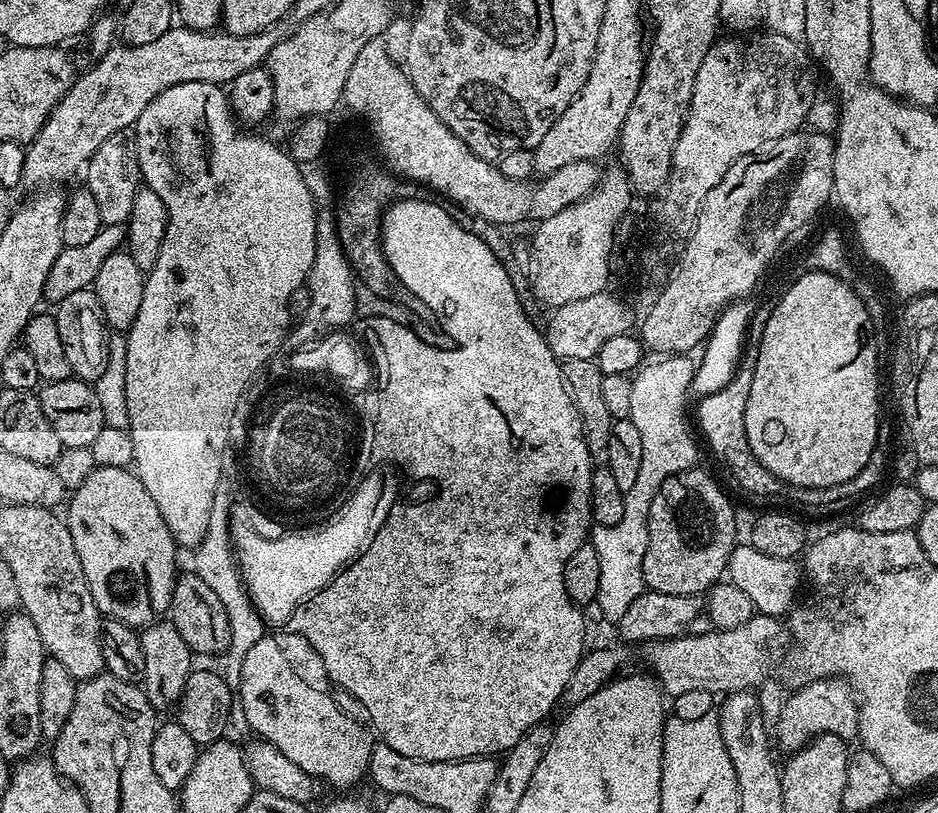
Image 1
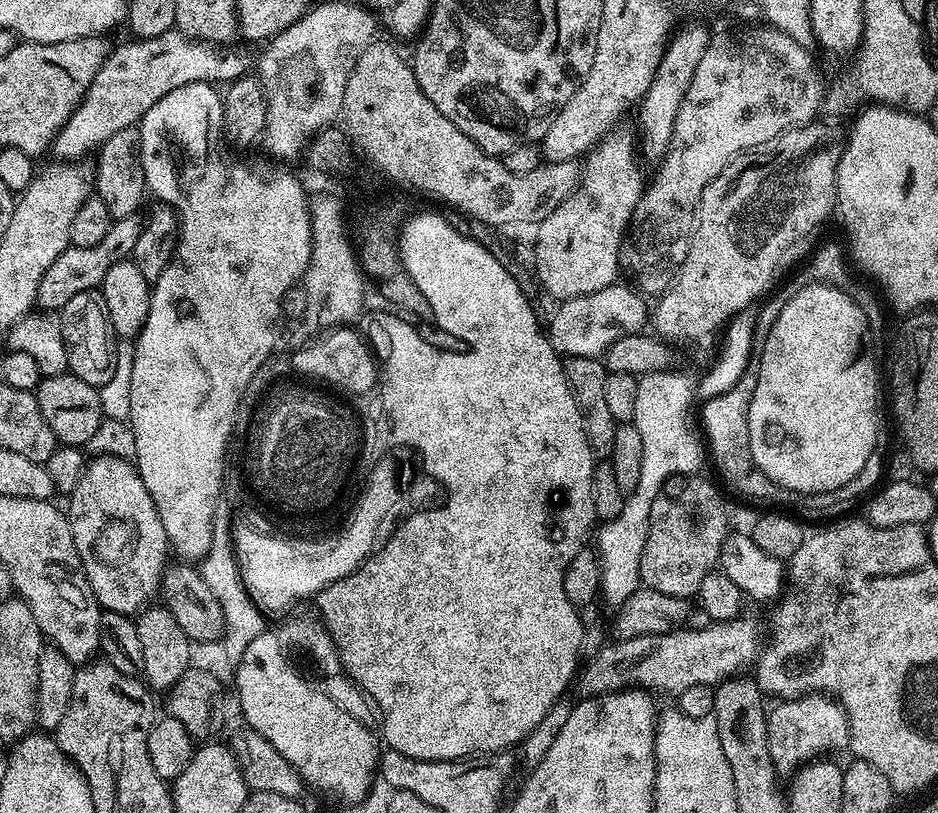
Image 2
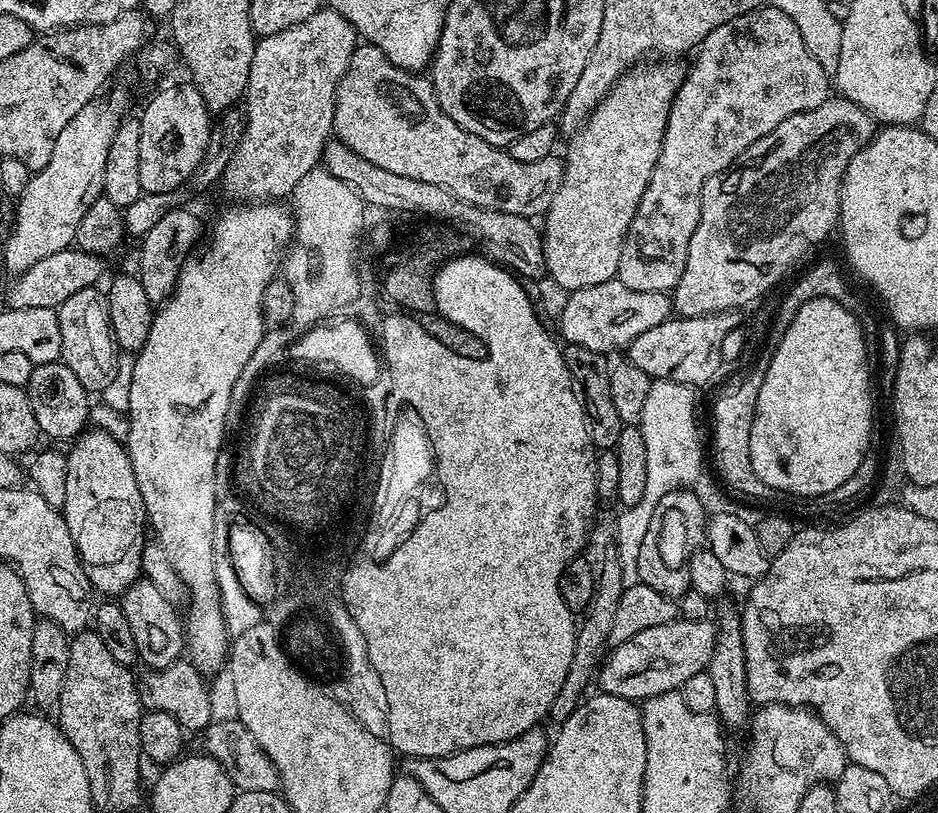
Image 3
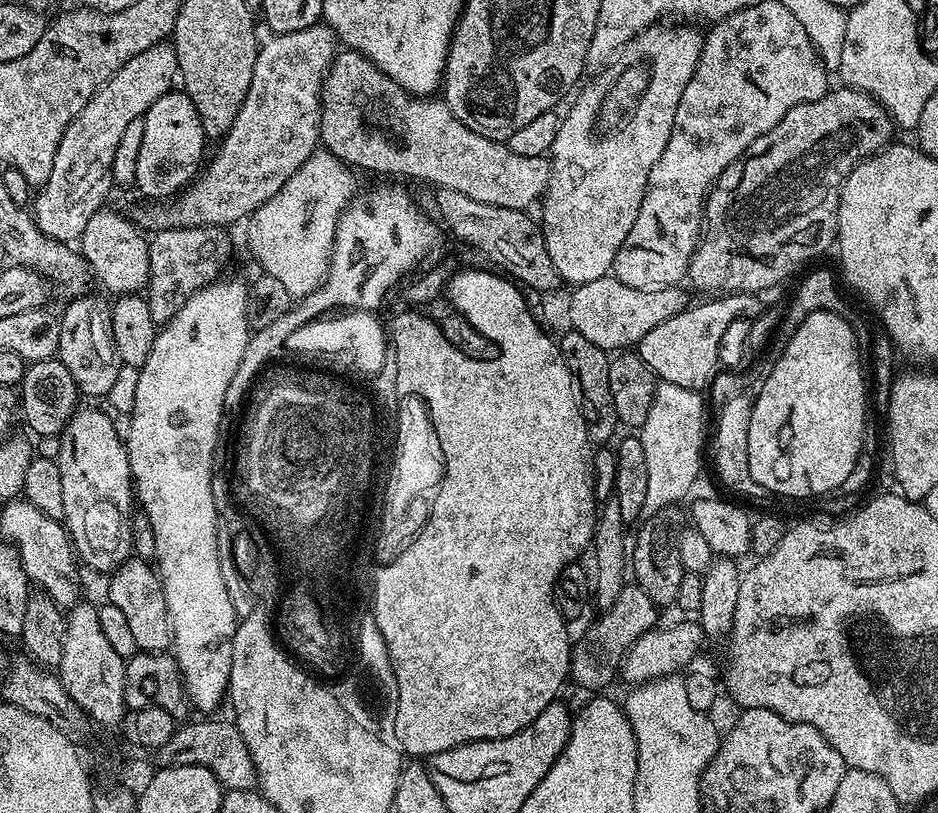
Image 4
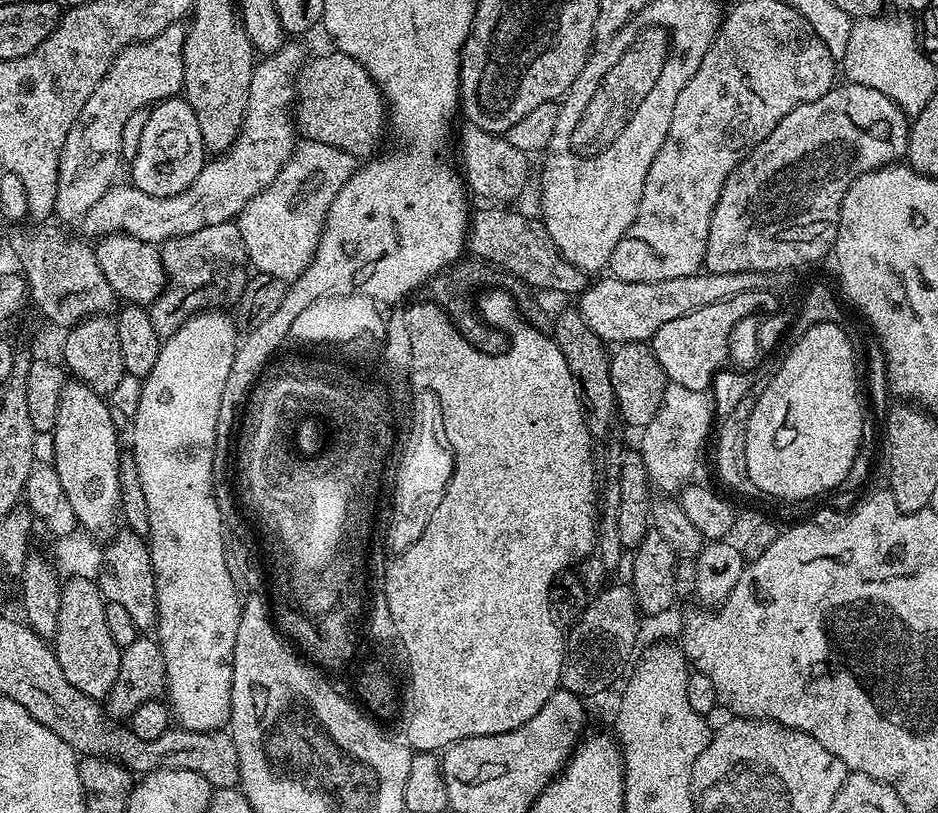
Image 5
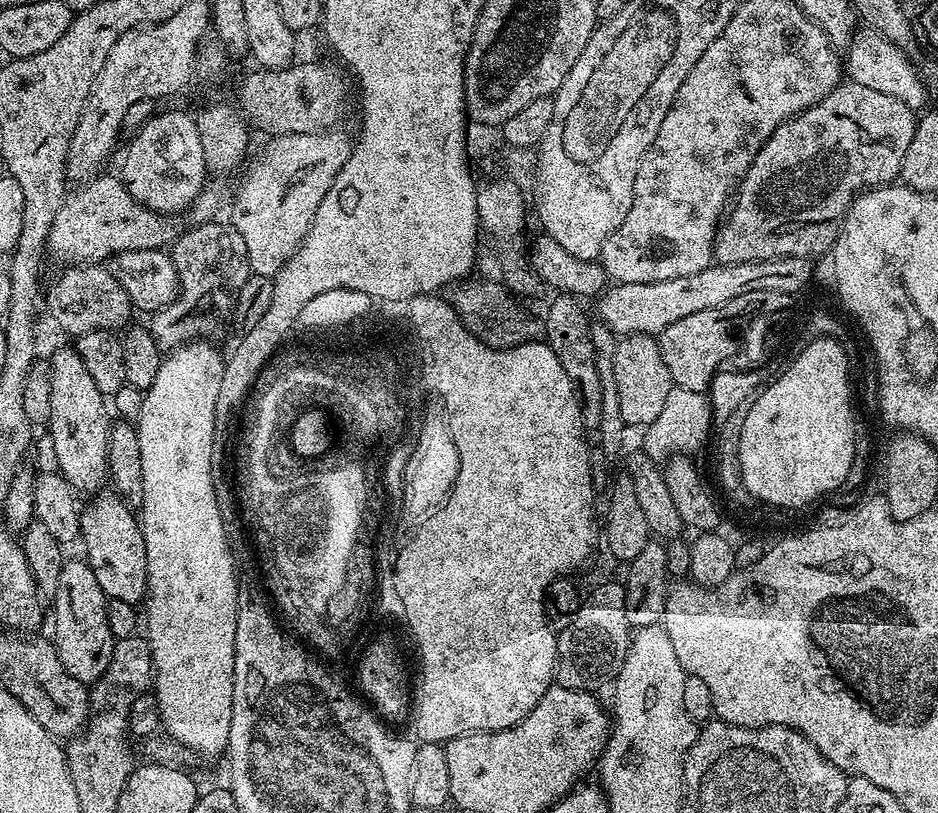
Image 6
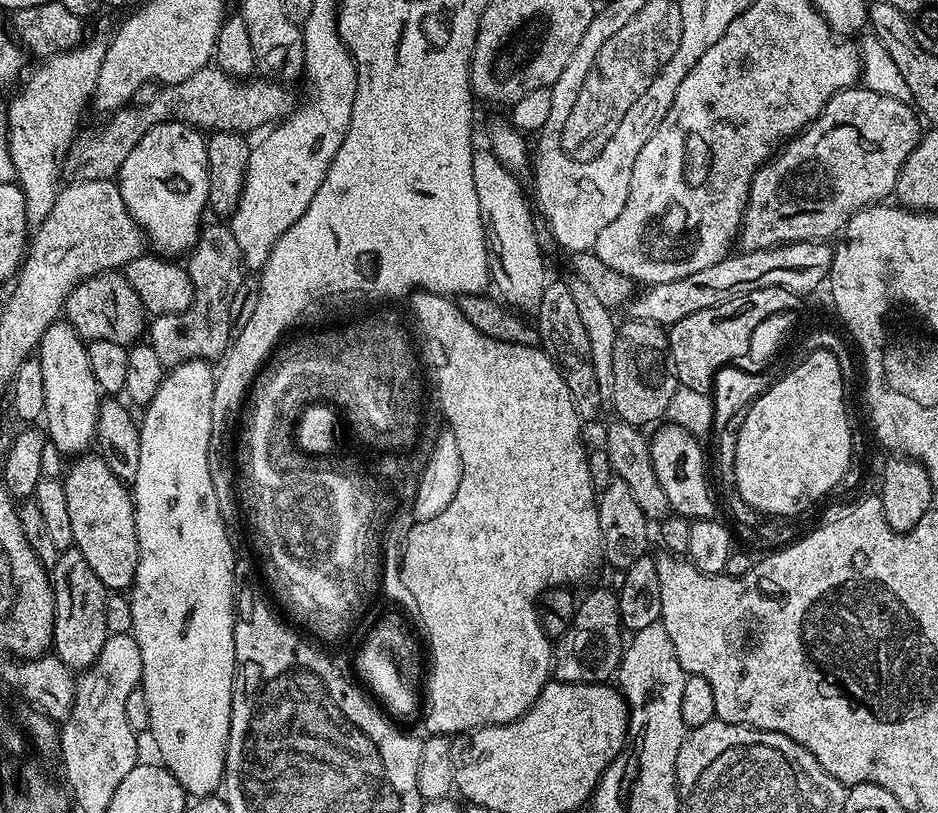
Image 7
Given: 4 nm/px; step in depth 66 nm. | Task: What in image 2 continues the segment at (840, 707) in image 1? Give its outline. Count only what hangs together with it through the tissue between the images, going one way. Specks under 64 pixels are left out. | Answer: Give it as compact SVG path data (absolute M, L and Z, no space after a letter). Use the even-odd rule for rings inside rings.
M809 694L795 698L784 698L776 709L768 712L768 746L770 758L777 773L795 773L809 762L827 757L828 752L845 751L848 748L848 719L835 700L823 694Z

